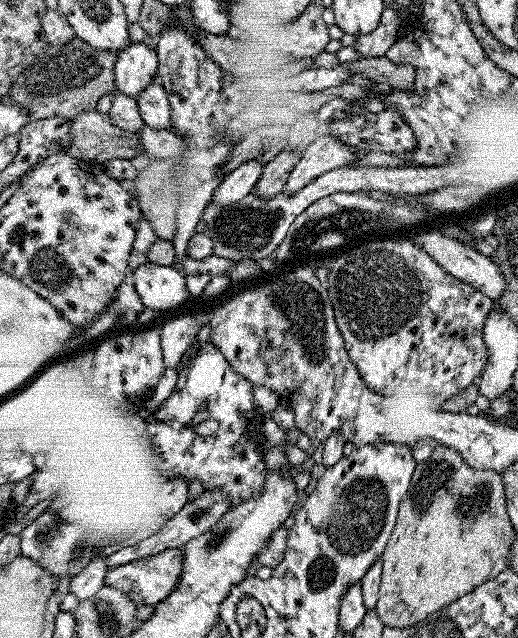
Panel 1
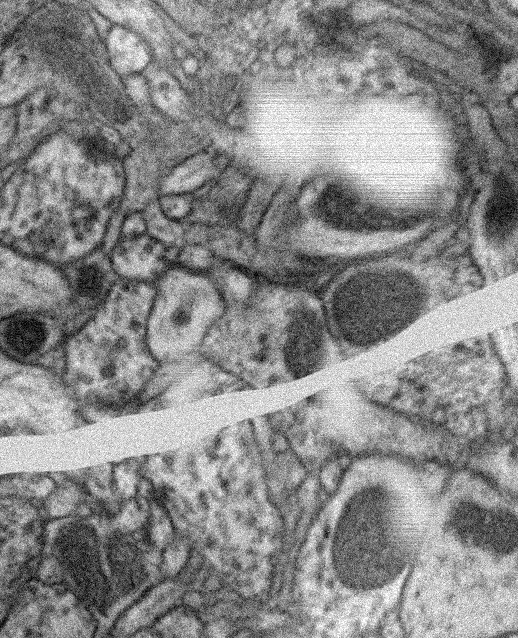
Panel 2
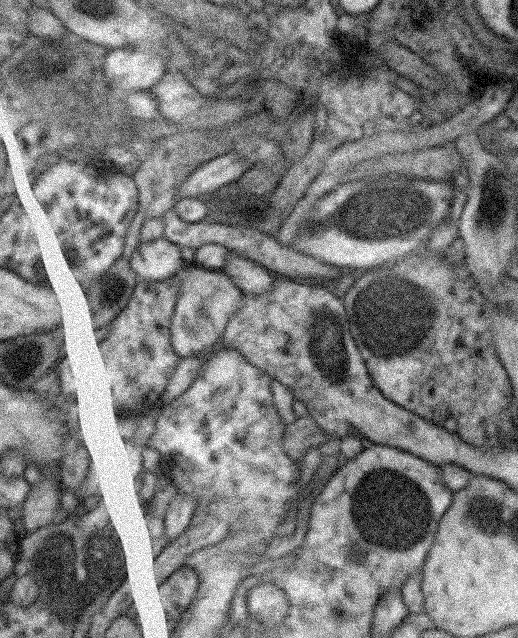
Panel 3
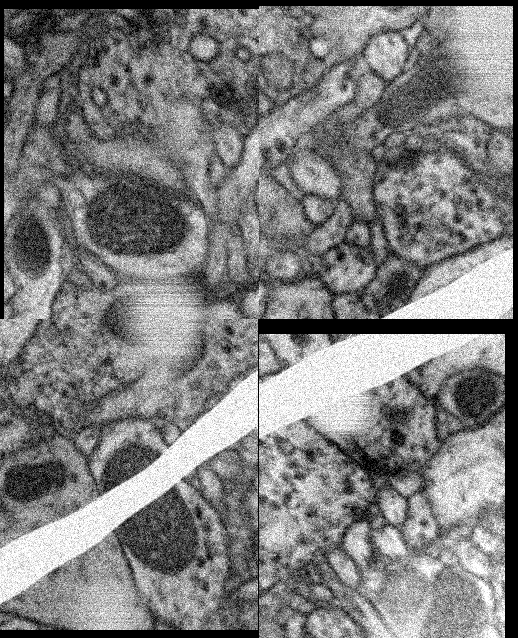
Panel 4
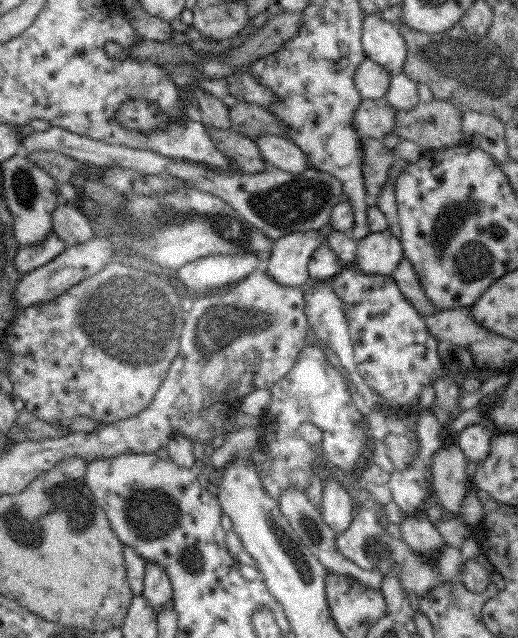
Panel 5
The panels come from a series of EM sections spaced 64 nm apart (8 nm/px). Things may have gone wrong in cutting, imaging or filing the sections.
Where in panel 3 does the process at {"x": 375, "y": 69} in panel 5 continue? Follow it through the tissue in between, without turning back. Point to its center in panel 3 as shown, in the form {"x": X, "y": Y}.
{"x": 179, "y": 99}

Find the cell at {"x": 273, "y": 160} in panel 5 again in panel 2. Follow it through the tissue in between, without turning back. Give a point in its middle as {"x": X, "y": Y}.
{"x": 189, "y": 176}

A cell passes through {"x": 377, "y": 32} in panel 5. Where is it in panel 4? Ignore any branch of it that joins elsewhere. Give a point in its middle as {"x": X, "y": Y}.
{"x": 388, "y": 55}

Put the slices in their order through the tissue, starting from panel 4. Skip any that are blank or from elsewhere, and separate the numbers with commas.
4, 2, 3, 1, 5

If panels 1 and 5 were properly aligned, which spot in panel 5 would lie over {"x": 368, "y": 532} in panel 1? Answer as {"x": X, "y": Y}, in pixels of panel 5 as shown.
{"x": 140, "y": 529}

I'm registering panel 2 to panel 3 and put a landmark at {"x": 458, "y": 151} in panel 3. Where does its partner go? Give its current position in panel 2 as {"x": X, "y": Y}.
{"x": 470, "y": 136}

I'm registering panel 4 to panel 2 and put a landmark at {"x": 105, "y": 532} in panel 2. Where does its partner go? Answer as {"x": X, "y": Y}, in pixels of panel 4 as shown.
{"x": 423, "y": 573}

